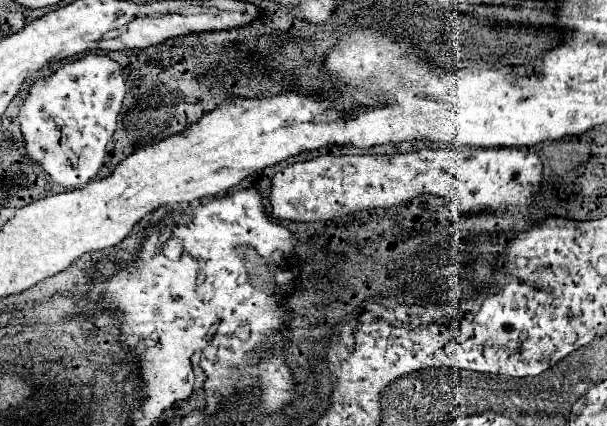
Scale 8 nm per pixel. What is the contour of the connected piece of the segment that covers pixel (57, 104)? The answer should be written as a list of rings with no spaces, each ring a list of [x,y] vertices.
[[[86,54],[46,78],[36,80],[20,106],[18,120],[28,154],[42,164],[60,186],[78,189],[100,172],[106,144],[116,130],[118,112],[126,94],[124,72],[118,62],[102,54]]]

